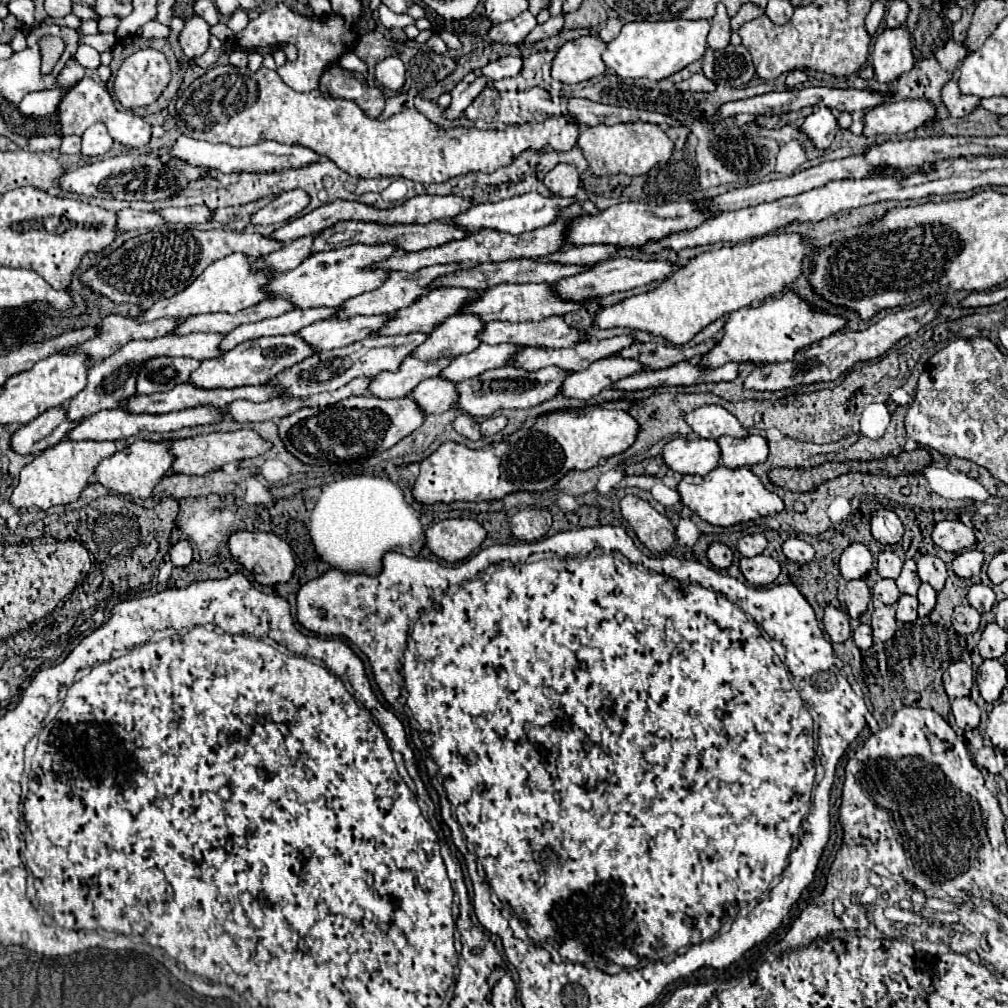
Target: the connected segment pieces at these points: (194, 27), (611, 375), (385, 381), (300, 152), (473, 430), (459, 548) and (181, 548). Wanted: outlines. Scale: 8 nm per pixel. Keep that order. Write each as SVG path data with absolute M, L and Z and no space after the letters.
M191 16L189 20L185 20L185 28L179 36L179 44L187 58L195 58L207 50L209 38L211 38L209 24L201 16Z
M619 356L603 358L599 362L593 362L587 370L571 372L567 376L567 382L563 382L561 394L569 398L589 400L597 396L603 388L609 388L617 380L637 374L641 370L643 370L643 364L633 358L619 358Z
M409 356L403 360L403 366L399 366L397 372L383 372L375 376L375 382L371 382L371 394L379 398L403 398L413 392L413 388L433 376L439 376L443 368L451 364L453 358L443 356L435 360L421 360L415 356Z
M181 136L173 144L173 148L161 158L163 158L163 162L167 162L167 158L183 158L185 162L191 162L193 166L209 166L221 174L231 174L231 172L275 172L281 168L299 168L299 166L313 164L319 158L319 154L313 152L311 148L305 148L299 144L287 146L287 144L277 144L271 140L265 140L255 146L235 148L235 146L227 146L227 144L211 144L211 142L193 140L189 136Z
M459 414L459 416L453 420L453 428L455 428L461 436L465 436L465 438L469 438L469 440L479 440L479 438L481 438L479 424L477 424L475 418L469 416L469 414Z
M449 518L425 532L429 550L447 562L469 558L485 540L485 528L469 518Z
M179 540L173 548L171 548L171 562L175 566L187 566L191 562L191 544L187 540Z

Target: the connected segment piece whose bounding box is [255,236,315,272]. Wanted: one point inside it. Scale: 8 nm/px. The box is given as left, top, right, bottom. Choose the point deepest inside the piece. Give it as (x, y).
(290, 256)

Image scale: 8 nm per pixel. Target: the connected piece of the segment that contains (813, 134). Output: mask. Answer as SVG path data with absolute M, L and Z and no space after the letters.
M815 106L813 112L805 118L801 130L815 142L815 146L819 150L825 150L825 148L829 148L829 144L833 142L837 130L839 130L837 116L827 106Z

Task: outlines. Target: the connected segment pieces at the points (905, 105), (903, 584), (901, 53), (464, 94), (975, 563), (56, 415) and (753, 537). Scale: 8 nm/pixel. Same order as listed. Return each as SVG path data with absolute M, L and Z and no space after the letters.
M905 98L891 104L879 104L865 116L865 136L905 134L937 118L937 108L927 98Z
M905 560L903 570L901 570L901 574L899 574L899 578L897 578L895 582L897 582L897 588L899 588L903 594L911 594L911 596L917 594L921 580L919 580L919 576L917 576L915 560Z
M903 26L885 28L873 46L871 52L875 78L879 82L891 82L899 74L911 70L915 58L911 52L911 32Z
M479 76L479 78L477 78L475 82L471 82L471 84L459 82L459 84L451 90L453 100L451 100L449 108L445 110L445 118L459 118L459 116L465 112L465 108L467 108L487 86L491 86L491 84L493 84L493 80L487 78L487 76Z
M963 550L951 564L953 572L961 578L971 578L971 576L977 576L981 572L981 566L983 566L983 552L979 550Z
M63 406L51 408L43 412L33 422L21 426L13 438L11 446L19 454L35 454L43 452L51 446L57 446L61 440L67 438L67 434L79 424L79 420L69 420L67 410Z
M749 534L749 536L743 536L739 542L737 542L737 550L743 554L743 556L757 556L765 550L767 546L767 540L763 534Z

